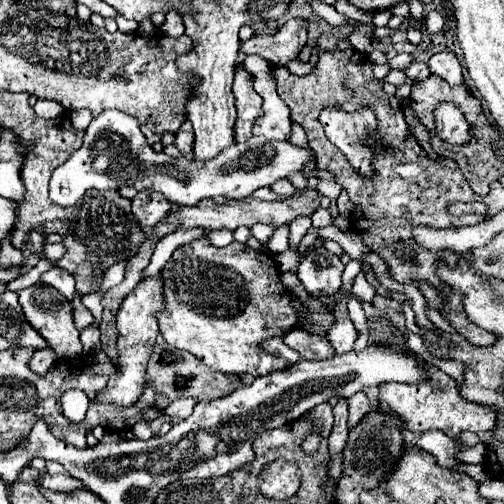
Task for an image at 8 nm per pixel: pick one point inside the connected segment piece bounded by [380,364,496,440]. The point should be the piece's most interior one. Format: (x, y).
(437, 404)

